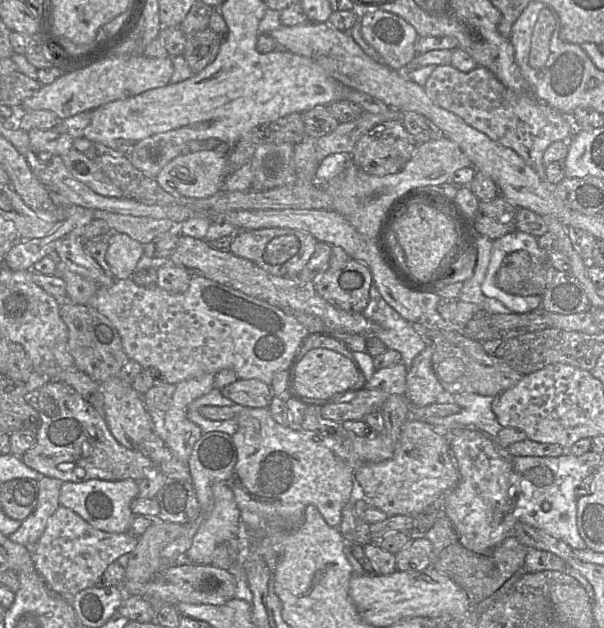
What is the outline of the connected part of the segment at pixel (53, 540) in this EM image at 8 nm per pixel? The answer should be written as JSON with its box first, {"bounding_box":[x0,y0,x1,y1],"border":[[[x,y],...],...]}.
{"bounding_box":[32,505,138,604],"border":[[[60,505],[48,518],[42,535],[33,547],[32,560],[49,589],[71,604],[72,596],[96,585],[108,565],[120,556],[130,554],[138,539],[129,531],[110,533],[95,529],[74,511]]]}

